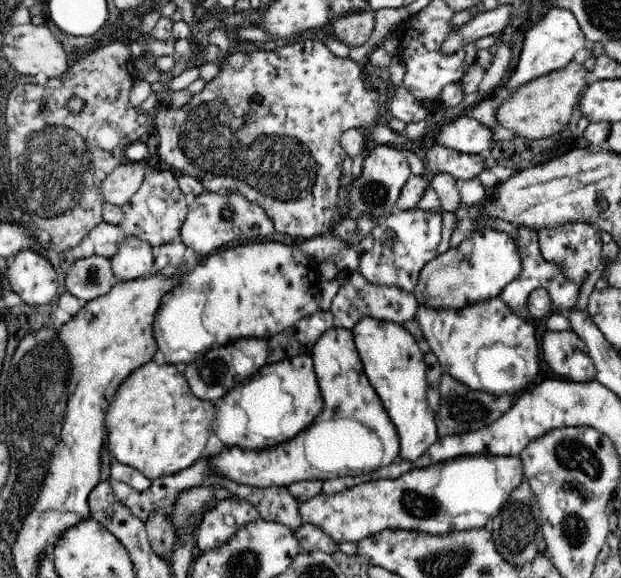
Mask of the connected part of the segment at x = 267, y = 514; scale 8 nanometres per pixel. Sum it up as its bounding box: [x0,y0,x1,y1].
[221,480,303,530]

